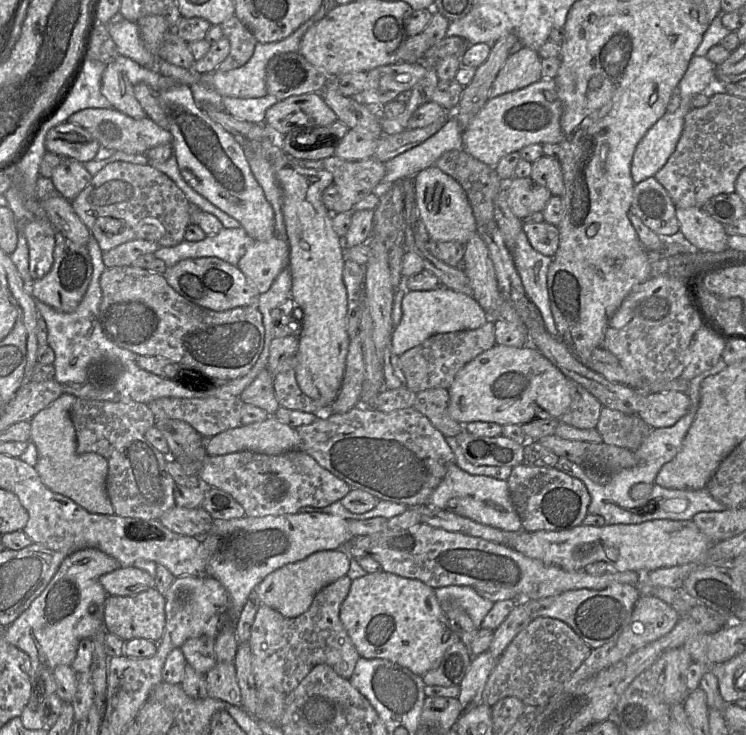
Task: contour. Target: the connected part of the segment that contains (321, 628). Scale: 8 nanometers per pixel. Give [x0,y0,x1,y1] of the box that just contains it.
[248,576,361,695]

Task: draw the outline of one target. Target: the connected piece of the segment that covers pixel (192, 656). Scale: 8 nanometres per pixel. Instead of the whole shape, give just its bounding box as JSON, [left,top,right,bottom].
[181,636,217,673]

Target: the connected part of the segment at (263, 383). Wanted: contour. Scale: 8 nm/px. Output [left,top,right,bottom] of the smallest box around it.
[239,368,279,416]

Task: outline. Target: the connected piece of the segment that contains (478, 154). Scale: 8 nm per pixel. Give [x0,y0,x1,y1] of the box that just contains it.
[463,78,562,166]

